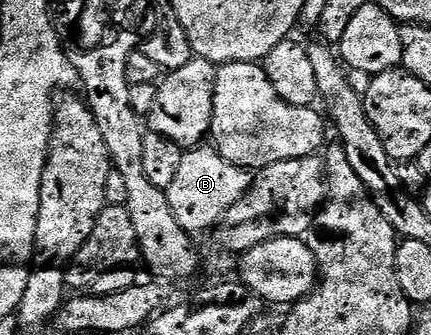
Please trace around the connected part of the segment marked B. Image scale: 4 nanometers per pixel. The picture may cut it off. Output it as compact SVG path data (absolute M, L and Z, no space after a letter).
M202 144L185 151L179 172L165 192L180 228L191 236L198 236L205 230L206 233L213 231L218 221L236 204L236 200L248 192L251 181L251 171L228 164L228 160L224 160L224 156L220 156L213 145Z

